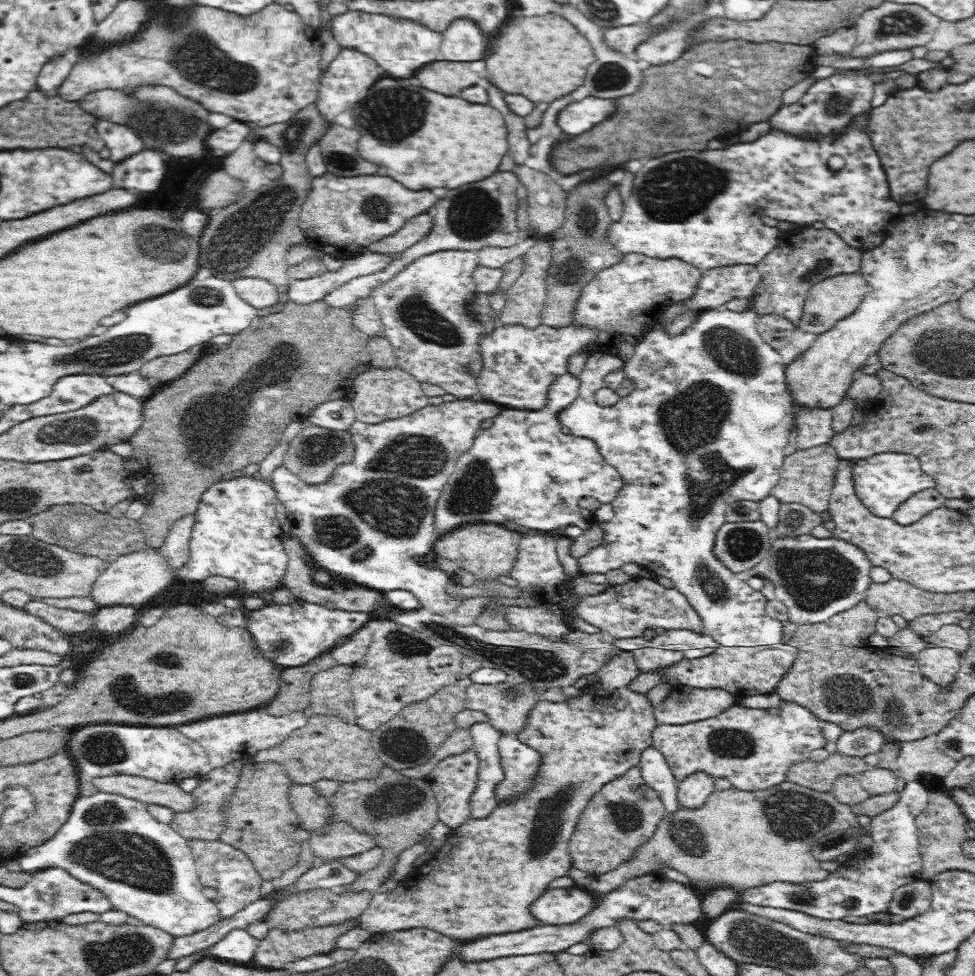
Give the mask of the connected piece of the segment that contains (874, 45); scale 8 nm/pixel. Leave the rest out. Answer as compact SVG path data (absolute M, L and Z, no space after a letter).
M882 1L873 9L868 9L868 12L863 12L856 18L854 25L857 29L857 35L854 50L844 57L874 56L880 52L924 46L932 40L940 22L942 22L941 18L920 5Z

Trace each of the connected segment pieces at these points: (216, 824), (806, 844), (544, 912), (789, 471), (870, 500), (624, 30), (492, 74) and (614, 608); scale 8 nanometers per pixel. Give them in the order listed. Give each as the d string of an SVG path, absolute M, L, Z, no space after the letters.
M241 760L232 762L220 768L214 768L208 774L201 775L198 778L198 788L191 793L196 797L198 806L190 812L176 812L171 821L171 828L185 839L200 839L200 840L218 840L221 830L224 828L224 817L219 812L219 806L227 799L231 793L233 786L236 784L236 775L246 766L249 760Z
M793 782L772 785L772 788L752 792L734 787L715 790L708 795L702 806L696 808L681 806L670 816L664 816L664 820L660 821L660 826L657 826L653 835L644 844L636 847L632 856L628 856L628 859L612 871L593 877L594 883L590 887L606 895L620 888L628 879L660 872L660 868L672 868L694 882L713 884L717 888L728 887L740 893L747 888L775 881L792 884L822 881L827 878L829 872L822 869L820 860L816 860L810 854L812 842L832 835L836 831L858 826L857 815L851 809L851 805L838 802L831 791L818 792Z
M548 888L542 896L539 896L535 901L532 901L532 904L529 904L528 911L538 925L550 924L559 926L575 923L596 907L596 902L592 899L592 896L588 896L579 888Z
M830 444L809 449L789 450L780 467L779 484L771 490L771 494L784 504L803 504L817 513L828 511L830 492L839 462L840 458Z
M895 452L876 453L864 459L853 459L851 464L853 490L865 508L879 518L891 518L893 512L910 496L935 487L934 480L921 469L918 457Z
M642 24L608 27L603 30L605 44L610 52L621 52L631 56L637 44L646 40L648 36L655 32L655 28L646 28Z
M556 14L530 18L520 16L506 22L498 30L496 38L492 38L490 42L490 54L484 58L484 62L490 82L496 84L502 92L522 94L532 102L552 102L584 84L586 70L596 69L596 66L588 64L599 64L601 57L590 46L591 43L580 32L576 32L576 28L568 20Z
M633 578L626 584L610 586L600 594L581 596L579 603L573 608L573 612L571 613L569 609L567 609L567 612L571 619L579 616L588 624L600 628L601 631L606 630L615 639L642 637L646 629L655 628L665 628L666 630L692 629L696 633L706 632L703 627L703 620L688 602L688 599L675 588L665 588L660 585L654 578Z

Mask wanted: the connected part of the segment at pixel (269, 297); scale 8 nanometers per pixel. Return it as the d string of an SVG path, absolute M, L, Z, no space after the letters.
M238 278L231 282L237 295L254 308L268 308L278 302L279 289L262 279Z

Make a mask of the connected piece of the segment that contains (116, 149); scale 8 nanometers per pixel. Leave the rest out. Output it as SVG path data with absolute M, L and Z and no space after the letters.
M96 120L96 132L100 138L108 144L110 150L110 160L120 162L140 150L144 150L142 138L132 130L130 126L124 124L114 124L108 120Z

